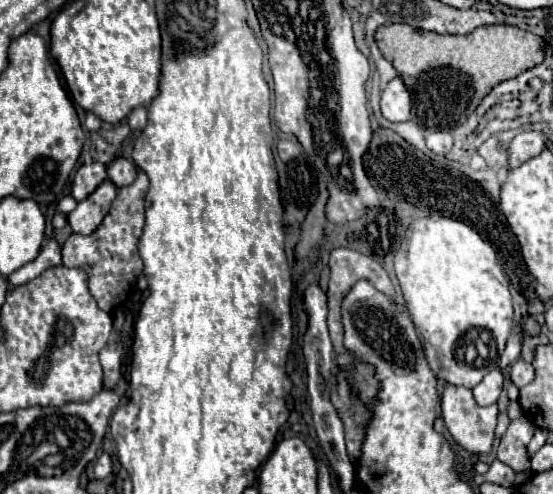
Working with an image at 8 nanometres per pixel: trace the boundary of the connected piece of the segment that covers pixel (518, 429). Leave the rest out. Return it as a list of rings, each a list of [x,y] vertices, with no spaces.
[[[521,416],[517,420],[511,420],[511,424],[505,432],[505,440],[499,442],[497,458],[501,458],[507,466],[511,466],[513,472],[531,474],[527,444],[531,442],[533,432],[535,432],[535,426],[525,416]]]

